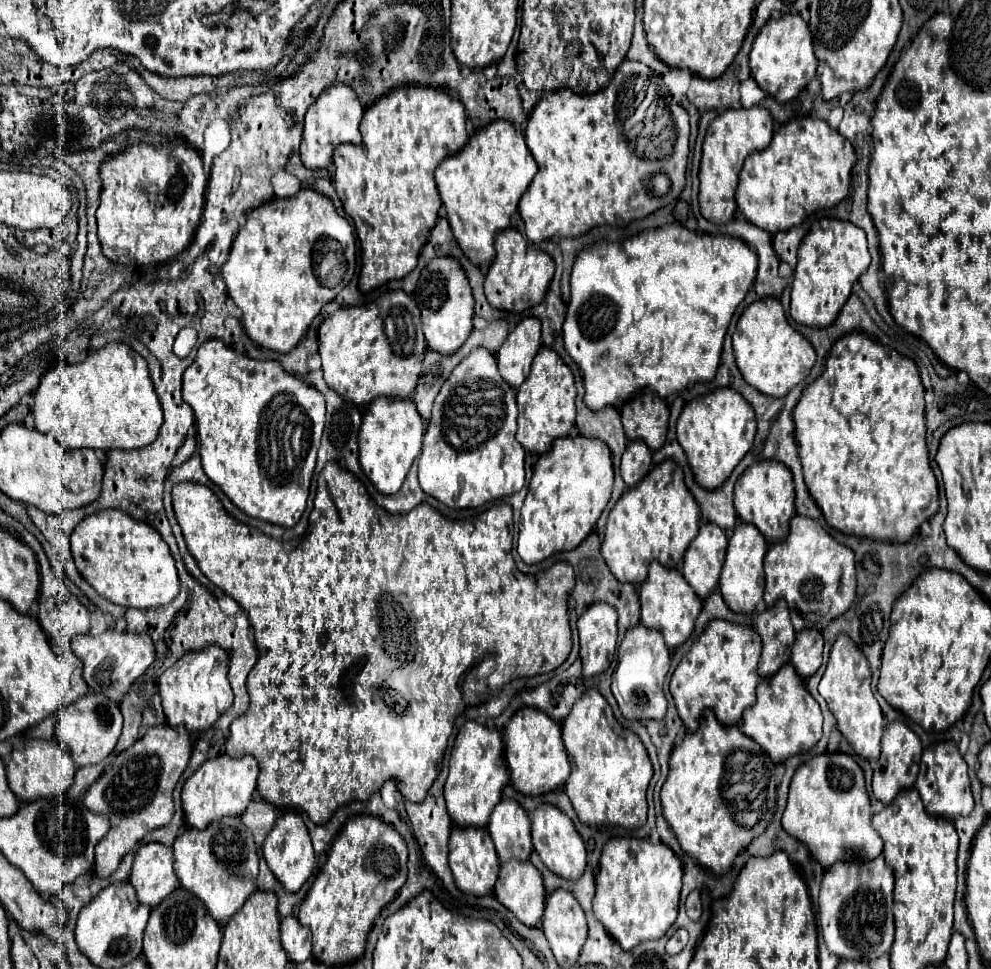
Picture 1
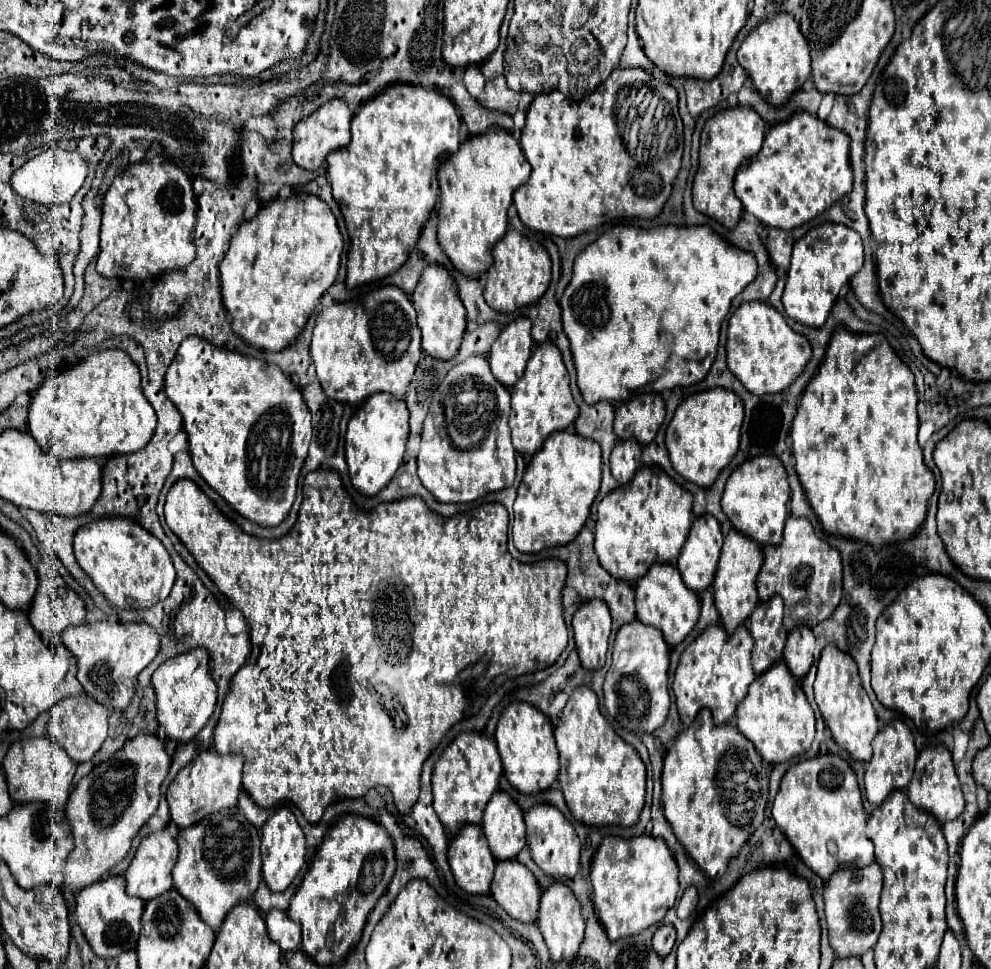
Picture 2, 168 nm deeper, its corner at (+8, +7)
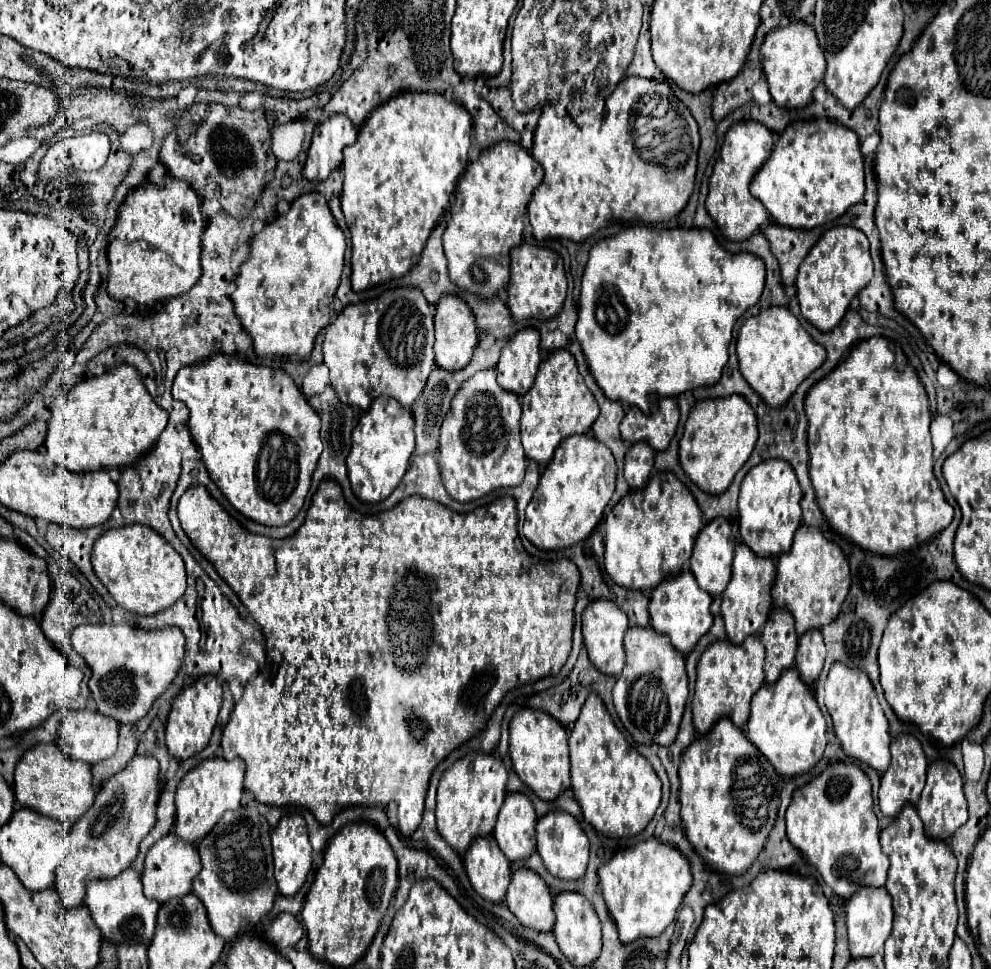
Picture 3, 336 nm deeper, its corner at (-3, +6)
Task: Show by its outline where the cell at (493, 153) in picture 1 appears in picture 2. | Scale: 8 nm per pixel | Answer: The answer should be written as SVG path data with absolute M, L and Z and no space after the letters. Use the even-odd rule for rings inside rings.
M489 129L487 133L467 139L439 169L441 211L437 239L453 267L465 277L479 277L491 267L491 251L507 231L511 195L517 187L529 181L529 175L529 161L517 139L511 133L505 133L505 129Z

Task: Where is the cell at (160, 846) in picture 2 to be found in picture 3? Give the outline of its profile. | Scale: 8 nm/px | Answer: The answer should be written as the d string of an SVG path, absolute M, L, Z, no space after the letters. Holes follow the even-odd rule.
M172 832L168 836L160 838L146 854L144 872L142 872L144 896L148 896L156 902L166 902L170 898L186 896L192 890L192 880L198 872L200 872L200 858L198 858L196 848Z

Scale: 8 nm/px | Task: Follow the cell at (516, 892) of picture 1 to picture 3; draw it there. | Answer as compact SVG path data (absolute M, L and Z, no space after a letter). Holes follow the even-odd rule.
M518 868L512 874L506 892L506 906L526 928L550 932L554 926L550 888L530 868Z

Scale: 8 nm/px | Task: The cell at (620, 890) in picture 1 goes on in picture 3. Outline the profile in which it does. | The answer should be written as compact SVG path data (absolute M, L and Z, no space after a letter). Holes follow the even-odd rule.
M656 838L638 842L620 850L610 862L598 868L598 878L608 912L618 928L622 942L632 942L642 936L660 936L676 918L684 894L692 886L688 860L670 844Z

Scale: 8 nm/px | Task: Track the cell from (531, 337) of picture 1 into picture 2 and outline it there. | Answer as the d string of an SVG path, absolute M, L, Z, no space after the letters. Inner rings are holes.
M519 317L511 321L489 351L489 365L493 377L505 385L513 387L517 379L521 379L525 365L529 361L533 349L531 339L531 321L527 317Z

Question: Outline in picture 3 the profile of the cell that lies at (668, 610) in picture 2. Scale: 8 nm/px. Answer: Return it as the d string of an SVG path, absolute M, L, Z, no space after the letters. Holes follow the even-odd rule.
M684 570L680 574L672 574L666 576L654 590L650 596L650 626L660 632L666 634L672 642L672 646L680 652L680 654L688 654L696 642L710 630L712 626L712 612L710 612L710 604L712 598L708 592L704 592L698 584L696 578L692 576L690 570Z

